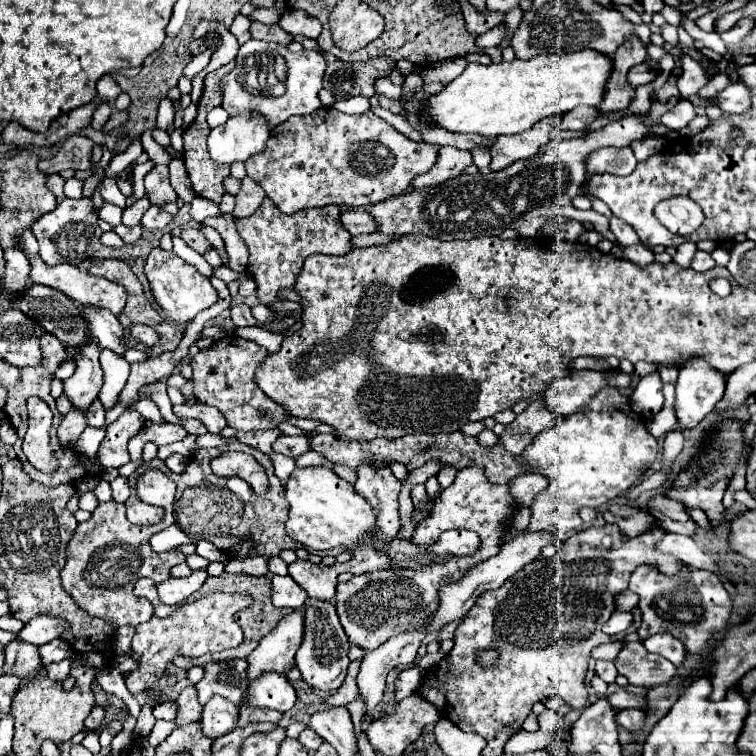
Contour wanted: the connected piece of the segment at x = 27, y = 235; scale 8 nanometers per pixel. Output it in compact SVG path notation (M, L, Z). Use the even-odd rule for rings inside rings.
M30 229L23 232L22 241L25 246L24 254L26 256L35 255L38 253L38 243Z

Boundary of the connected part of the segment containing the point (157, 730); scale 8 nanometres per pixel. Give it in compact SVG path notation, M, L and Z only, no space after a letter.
M157 721L155 727L153 727L153 731L151 731L151 735L149 735L151 745L153 745L153 747L159 745L159 741L163 741L173 729L175 729L175 723L173 723L173 721Z

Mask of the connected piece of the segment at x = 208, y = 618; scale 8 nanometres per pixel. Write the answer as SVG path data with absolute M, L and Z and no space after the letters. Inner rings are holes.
M209 593L193 603L183 603L169 617L153 617L151 621L135 629L131 651L137 655L137 669L125 673L127 689L135 695L157 687L167 675L167 665L177 657L201 657L213 651L225 651L237 647L243 641L241 627L233 621L235 611L251 605L249 593Z

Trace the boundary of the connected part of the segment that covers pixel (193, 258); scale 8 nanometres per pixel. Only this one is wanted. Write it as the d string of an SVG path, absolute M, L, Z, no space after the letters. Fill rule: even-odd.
M173 237L173 251L185 260L187 263L192 264L196 269L207 278L212 277L212 267L204 259L204 257L192 250L180 237Z

